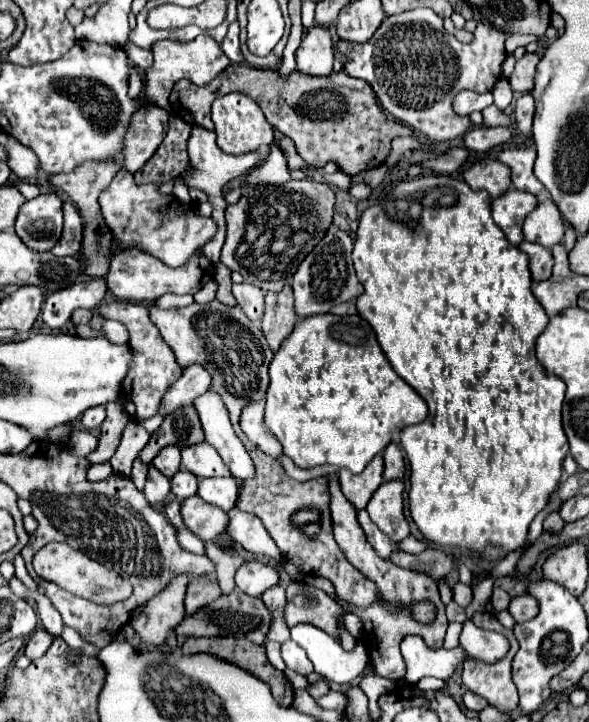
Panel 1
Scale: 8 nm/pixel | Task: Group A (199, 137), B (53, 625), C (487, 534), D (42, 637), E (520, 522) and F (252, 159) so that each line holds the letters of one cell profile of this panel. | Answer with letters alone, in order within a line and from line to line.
A F
B
C E
D

